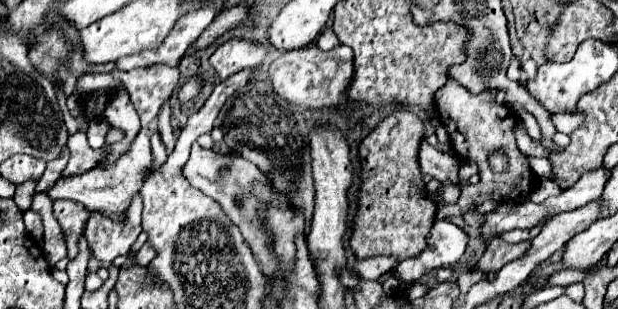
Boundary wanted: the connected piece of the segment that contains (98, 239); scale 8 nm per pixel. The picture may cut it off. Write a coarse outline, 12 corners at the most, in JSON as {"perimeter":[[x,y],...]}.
{"perimeter":[[142,197],[122,221],[92,211],[86,239],[102,263],[126,255],[140,235]]}

